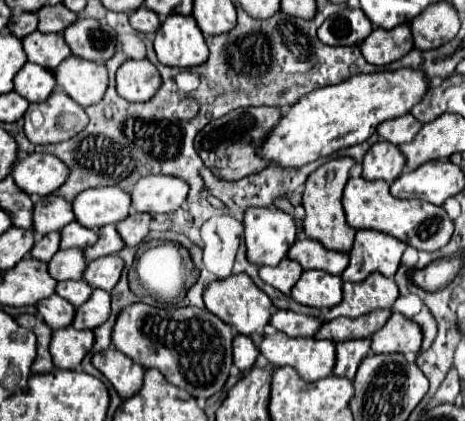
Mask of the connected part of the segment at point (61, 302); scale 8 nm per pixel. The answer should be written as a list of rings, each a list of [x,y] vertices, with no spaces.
[[[52,295],[50,299],[44,299],[42,303],[36,305],[40,317],[56,331],[56,329],[64,329],[70,327],[74,321],[74,313],[76,307],[72,307],[72,303],[68,303],[66,299],[62,299],[60,295]]]

